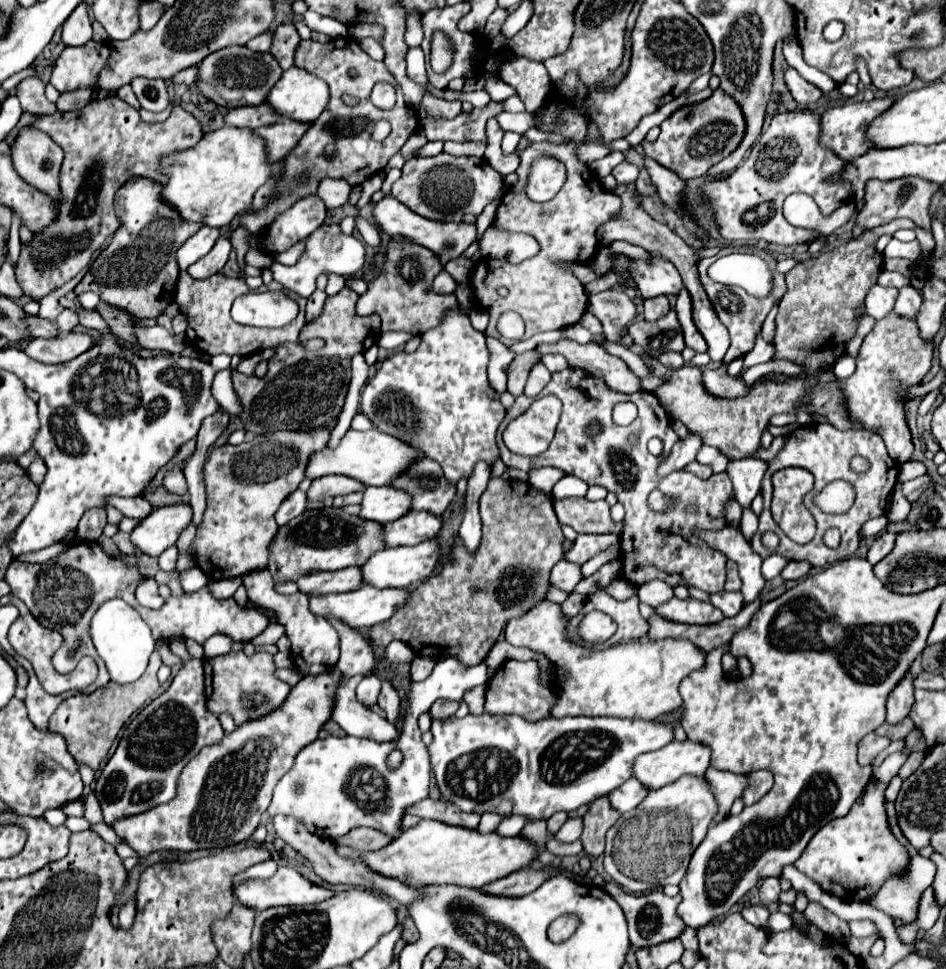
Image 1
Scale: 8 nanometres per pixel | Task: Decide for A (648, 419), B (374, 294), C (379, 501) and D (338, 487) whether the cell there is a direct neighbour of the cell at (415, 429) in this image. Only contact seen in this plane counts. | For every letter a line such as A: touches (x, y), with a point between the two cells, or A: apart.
A: touches (496, 432)
B: touches (440, 318)
C: apart
D: apart

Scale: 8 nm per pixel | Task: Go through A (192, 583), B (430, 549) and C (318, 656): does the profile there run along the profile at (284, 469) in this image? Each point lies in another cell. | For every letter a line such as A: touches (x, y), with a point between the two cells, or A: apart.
A: touches (204, 573)
B: apart
C: touches (253, 569)

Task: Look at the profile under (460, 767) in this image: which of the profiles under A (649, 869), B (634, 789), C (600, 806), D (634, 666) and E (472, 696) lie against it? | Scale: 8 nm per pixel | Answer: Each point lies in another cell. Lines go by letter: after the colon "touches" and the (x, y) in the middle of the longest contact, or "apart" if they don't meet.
A: touches (676, 780)
B: touches (628, 779)
C: touches (598, 796)
D: touches (603, 715)
E: touches (476, 715)

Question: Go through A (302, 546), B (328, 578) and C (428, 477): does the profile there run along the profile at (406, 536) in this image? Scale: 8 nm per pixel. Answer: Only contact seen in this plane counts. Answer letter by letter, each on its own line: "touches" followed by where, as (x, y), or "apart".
A: touches (383, 536)
B: apart
C: touches (427, 511)

